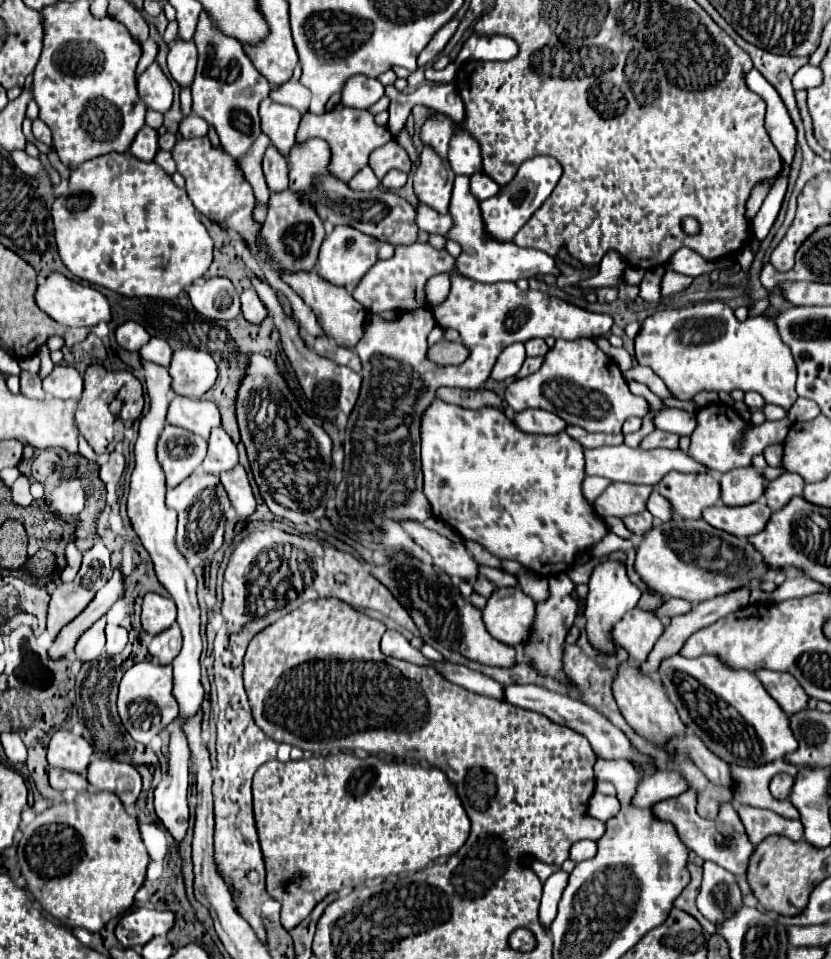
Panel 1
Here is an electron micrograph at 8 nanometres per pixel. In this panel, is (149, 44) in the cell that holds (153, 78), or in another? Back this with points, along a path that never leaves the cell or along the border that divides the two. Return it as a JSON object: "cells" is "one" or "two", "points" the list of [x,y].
{"cells":"two","points":[[136,80],[137,76],[139,76],[141,72],[144,72],[155,61]]}

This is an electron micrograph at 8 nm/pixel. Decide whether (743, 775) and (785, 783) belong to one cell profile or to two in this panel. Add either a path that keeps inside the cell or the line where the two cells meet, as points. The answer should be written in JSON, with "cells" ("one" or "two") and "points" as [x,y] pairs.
{"cells":"two","points":[[789,799],[779,800],[778,798],[775,798],[770,791],[770,782],[773,779],[773,776],[776,776],[780,773],[787,773],[794,777]]}

